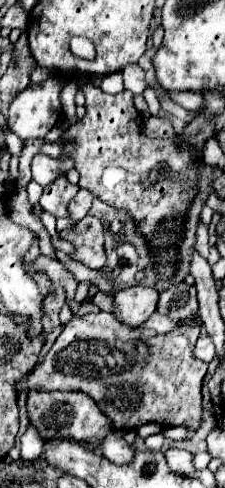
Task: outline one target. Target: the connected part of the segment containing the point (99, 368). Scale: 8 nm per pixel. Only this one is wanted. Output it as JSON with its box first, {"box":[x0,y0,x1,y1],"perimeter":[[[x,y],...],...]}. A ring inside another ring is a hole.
{"box":[17,313,207,429],"perimeter":[[[113,313],[99,315],[73,315],[65,325],[53,347],[47,351],[43,361],[17,381],[17,393],[23,391],[79,391],[87,393],[99,409],[111,419],[115,429],[137,429],[145,423],[159,423],[163,427],[187,425],[199,427],[201,421],[201,381],[205,377],[207,365],[193,355],[193,343],[199,339],[197,325],[177,325],[173,331],[159,335],[149,329],[127,329],[119,323]],[[135,339],[143,339],[151,347],[149,361],[139,359],[131,347]]]}

